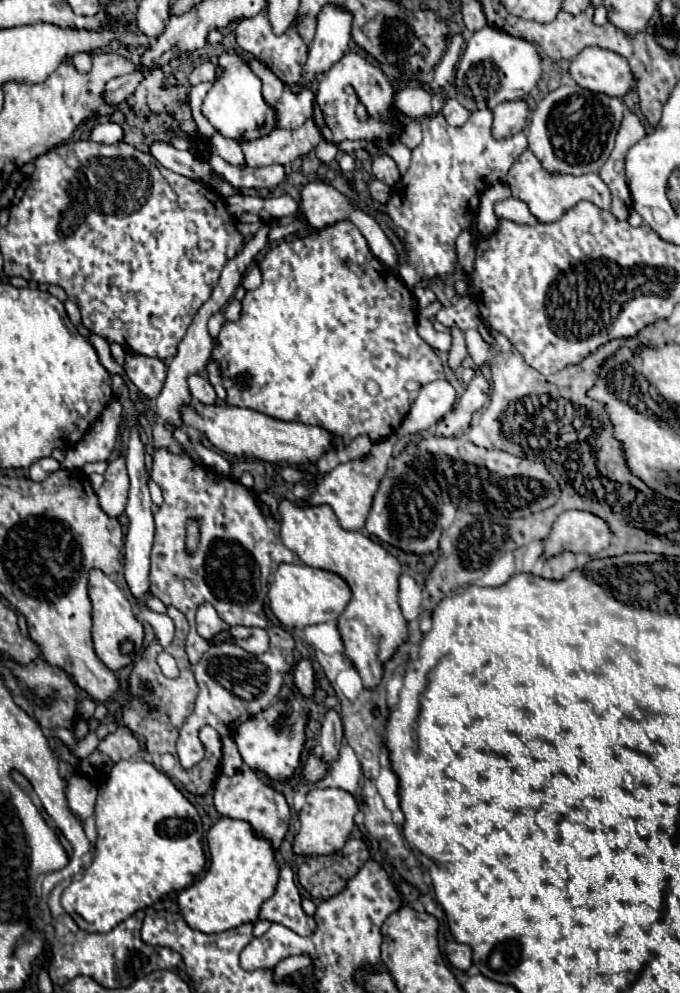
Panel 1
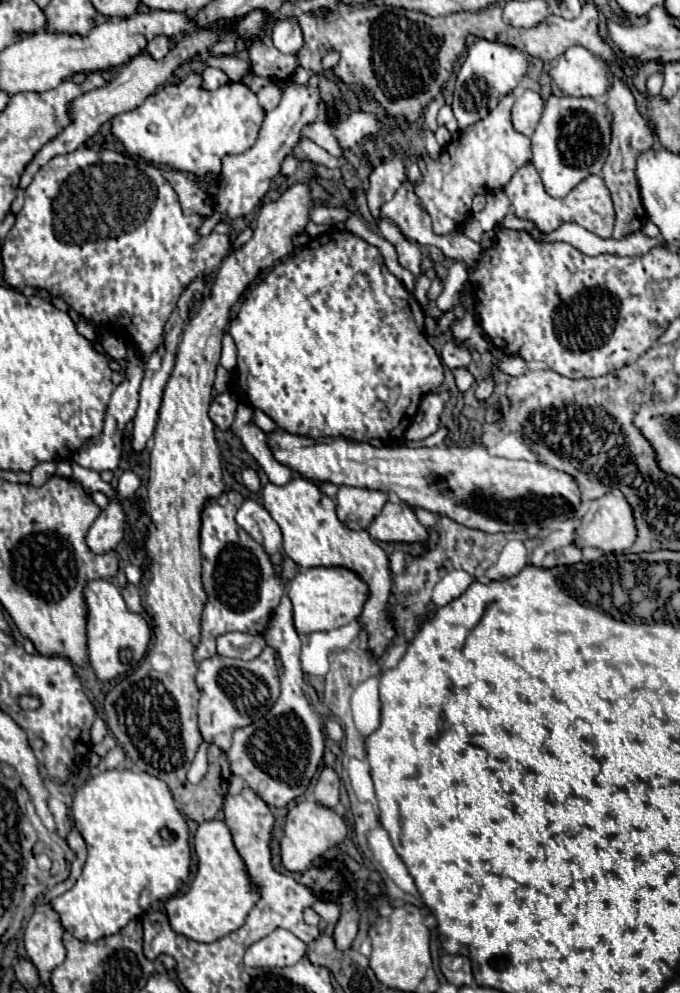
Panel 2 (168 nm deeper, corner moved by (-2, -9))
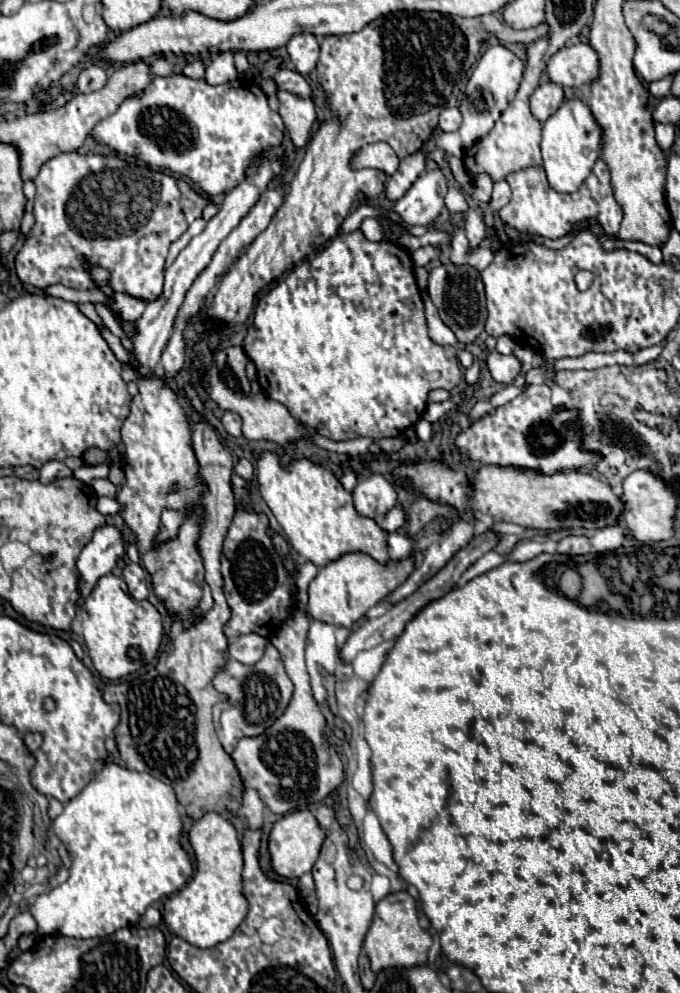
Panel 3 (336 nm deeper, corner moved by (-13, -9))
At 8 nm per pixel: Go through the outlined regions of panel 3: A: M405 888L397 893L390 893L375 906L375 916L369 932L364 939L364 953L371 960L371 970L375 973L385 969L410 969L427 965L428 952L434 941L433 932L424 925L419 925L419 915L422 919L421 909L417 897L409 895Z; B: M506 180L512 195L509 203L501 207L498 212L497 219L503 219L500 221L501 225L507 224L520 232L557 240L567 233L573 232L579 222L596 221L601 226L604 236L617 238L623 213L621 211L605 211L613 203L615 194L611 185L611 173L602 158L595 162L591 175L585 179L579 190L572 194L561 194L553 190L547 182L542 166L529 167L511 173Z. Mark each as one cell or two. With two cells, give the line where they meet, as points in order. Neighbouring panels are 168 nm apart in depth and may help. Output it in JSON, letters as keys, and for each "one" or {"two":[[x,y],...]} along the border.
{"A":"one","B":"one"}

